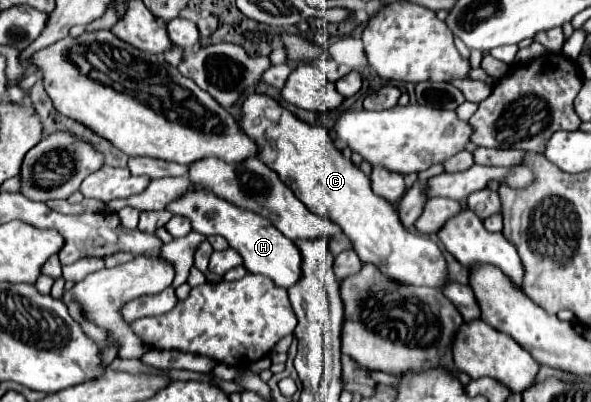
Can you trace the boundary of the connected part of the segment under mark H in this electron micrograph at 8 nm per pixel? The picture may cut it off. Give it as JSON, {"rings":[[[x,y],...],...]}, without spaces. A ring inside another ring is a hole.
{"rings":[[[192,185],[190,191],[180,195],[178,199],[170,201],[166,205],[166,211],[170,211],[172,215],[188,217],[190,223],[192,223],[192,229],[202,233],[204,237],[222,235],[228,241],[228,245],[244,259],[244,267],[250,273],[270,277],[278,287],[288,289],[302,275],[302,271],[300,271],[302,269],[300,251],[288,237],[284,237],[266,217],[260,217],[258,213],[252,213],[252,211],[246,211],[246,209],[240,209],[238,205],[230,205],[230,201],[220,199],[210,189]]]}

